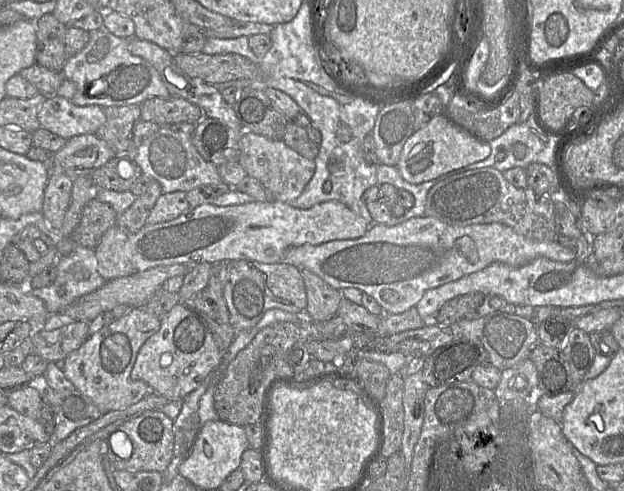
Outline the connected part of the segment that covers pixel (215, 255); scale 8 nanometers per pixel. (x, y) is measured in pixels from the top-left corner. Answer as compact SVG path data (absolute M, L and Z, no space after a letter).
M276 200L226 207L204 204L189 208L171 221L146 224L129 236L127 256L136 271L173 264L213 265L234 260L274 264L282 262L286 252L292 248L357 239L364 236L369 228L362 217L338 201L326 201L309 209L298 209Z

